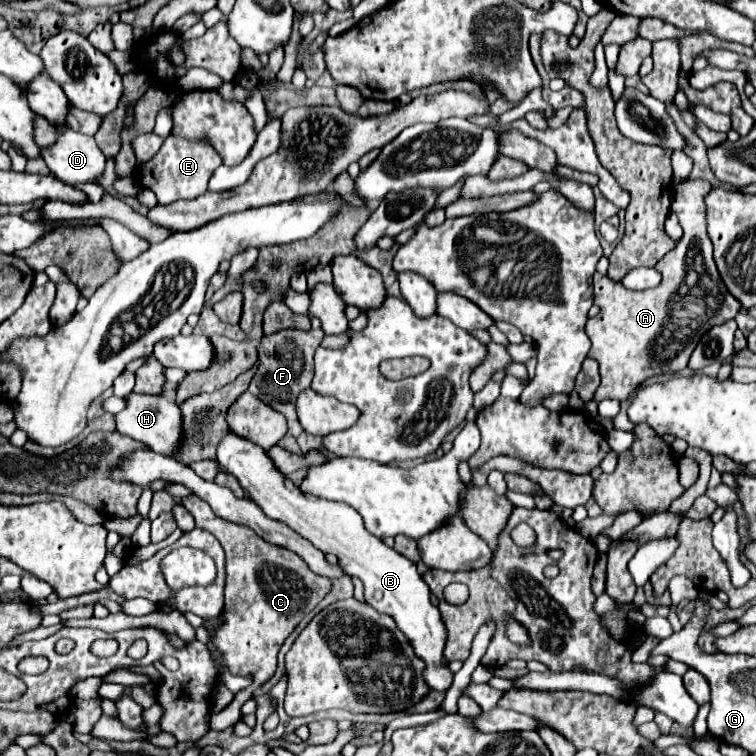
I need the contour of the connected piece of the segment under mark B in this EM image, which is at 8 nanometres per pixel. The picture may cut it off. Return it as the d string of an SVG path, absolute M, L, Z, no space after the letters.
M227 430L217 446L219 464L233 476L237 476L241 488L247 492L247 498L259 504L269 518L285 522L297 534L307 538L315 548L325 554L335 554L339 558L341 570L349 576L357 576L365 588L365 602L369 602L377 612L389 614L397 628L407 636L415 654L425 662L423 678L431 690L445 692L453 684L453 672L447 668L443 648L447 644L447 628L441 620L439 608L429 602L429 586L419 576L415 564L389 548L377 536L371 536L357 510L343 502L329 502L313 494L305 494L293 484L285 474L277 472L273 460L261 446L237 436Z

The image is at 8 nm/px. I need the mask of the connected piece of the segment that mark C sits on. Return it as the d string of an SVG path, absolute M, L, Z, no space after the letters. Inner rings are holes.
M197 496L181 498L181 502L193 514L195 526L211 532L225 550L227 584L225 608L221 614L223 626L215 632L213 644L221 652L221 662L231 674L253 674L251 686L238 692L225 710L211 716L211 728L225 730L241 720L241 704L273 676L281 644L303 620L303 616L309 614L319 600L323 600L331 588L331 582L317 576L295 552L289 552L287 548L273 548L273 544L265 544L265 540L261 540L261 536L257 536L251 528L215 516L209 504Z

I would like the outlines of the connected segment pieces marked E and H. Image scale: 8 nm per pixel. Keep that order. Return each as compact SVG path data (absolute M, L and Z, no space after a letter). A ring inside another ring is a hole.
M165 138L159 154L155 154L155 158L151 160L151 170L157 182L149 188L157 194L159 204L171 204L175 200L197 198L203 192L207 192L209 178L219 164L221 164L221 158L211 146L189 142L183 138Z
M129 394L127 408L117 416L117 432L151 446L157 454L163 456L177 456L183 446L183 422L181 410L177 404L169 402L165 396L145 396L145 394Z

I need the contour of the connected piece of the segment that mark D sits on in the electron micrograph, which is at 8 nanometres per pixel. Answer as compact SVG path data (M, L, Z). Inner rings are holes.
M59 126L59 140L41 150L51 174L65 184L95 182L105 170L105 156L95 144L93 136L73 132L67 126Z

